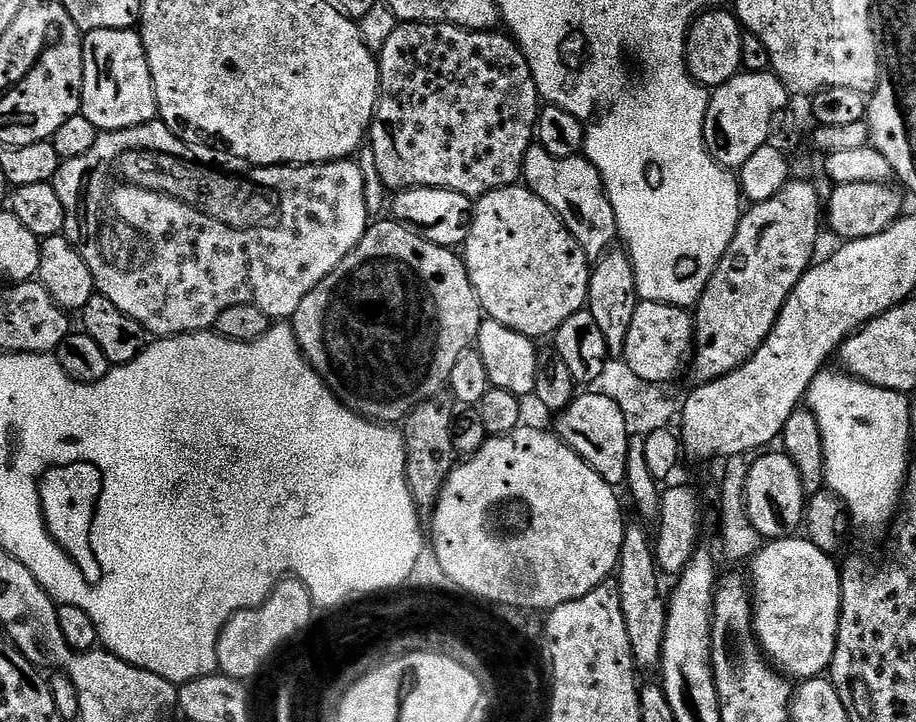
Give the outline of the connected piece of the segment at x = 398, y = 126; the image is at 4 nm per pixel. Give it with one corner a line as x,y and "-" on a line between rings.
400,22
378,48
380,65
380,98
376,101
376,115
370,129
372,160
380,180
391,190
405,188
445,188
469,198
479,198
499,188
515,185
524,170
526,150
533,147
536,135
536,119
540,117
542,101
540,91
532,77
527,58
511,35
499,36
496,30
469,30
457,28
455,24
433,24
431,22

